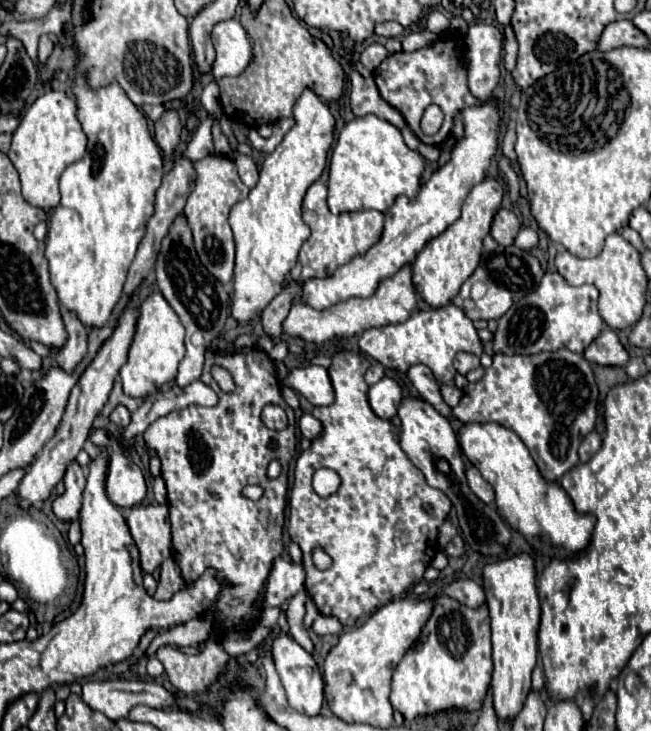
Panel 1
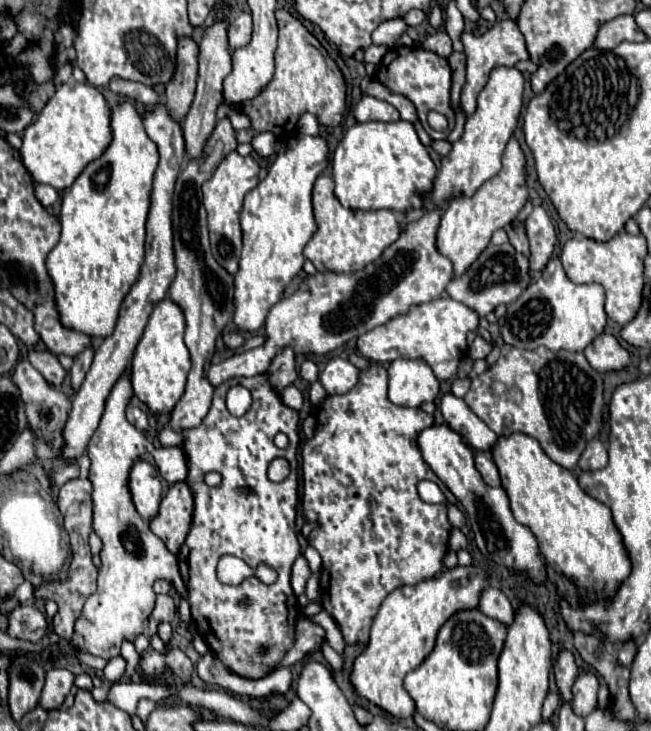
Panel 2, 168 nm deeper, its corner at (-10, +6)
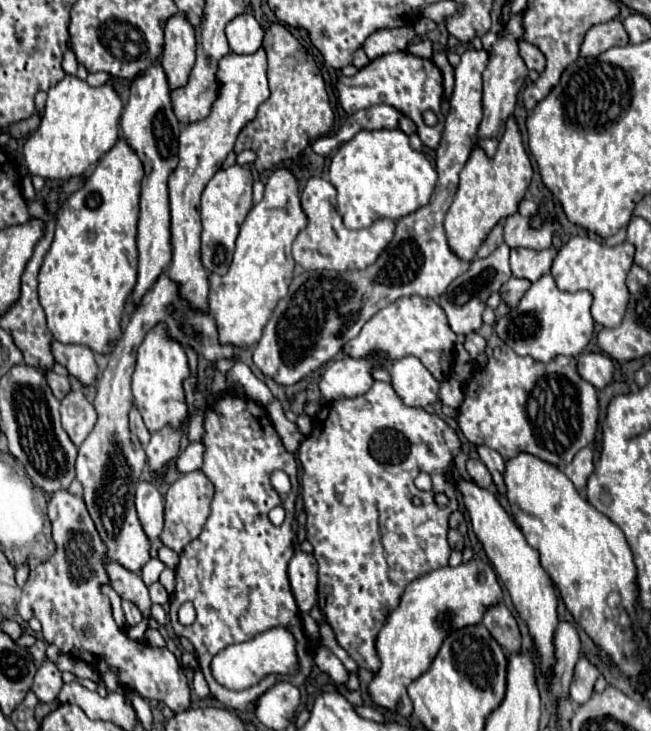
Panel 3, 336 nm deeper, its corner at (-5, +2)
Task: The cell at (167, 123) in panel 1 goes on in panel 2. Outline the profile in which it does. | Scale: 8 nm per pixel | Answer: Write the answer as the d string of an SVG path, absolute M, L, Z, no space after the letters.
M180 36L176 72L174 78L164 86L166 106L170 110L170 116L178 122L182 122L190 110L196 92L196 78L198 78L198 44L190 36Z

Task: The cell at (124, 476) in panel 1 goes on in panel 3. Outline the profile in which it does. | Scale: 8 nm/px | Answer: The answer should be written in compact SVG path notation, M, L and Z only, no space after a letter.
M141 480L137 484L135 504L137 504L139 522L145 530L145 534L151 540L159 538L159 534L163 530L163 496L159 494L159 490L151 482Z

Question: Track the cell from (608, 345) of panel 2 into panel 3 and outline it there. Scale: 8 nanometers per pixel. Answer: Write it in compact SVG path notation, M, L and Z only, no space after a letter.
M585 352L577 358L577 370L581 378L593 384L597 390L605 388L615 372L613 360L603 352Z

